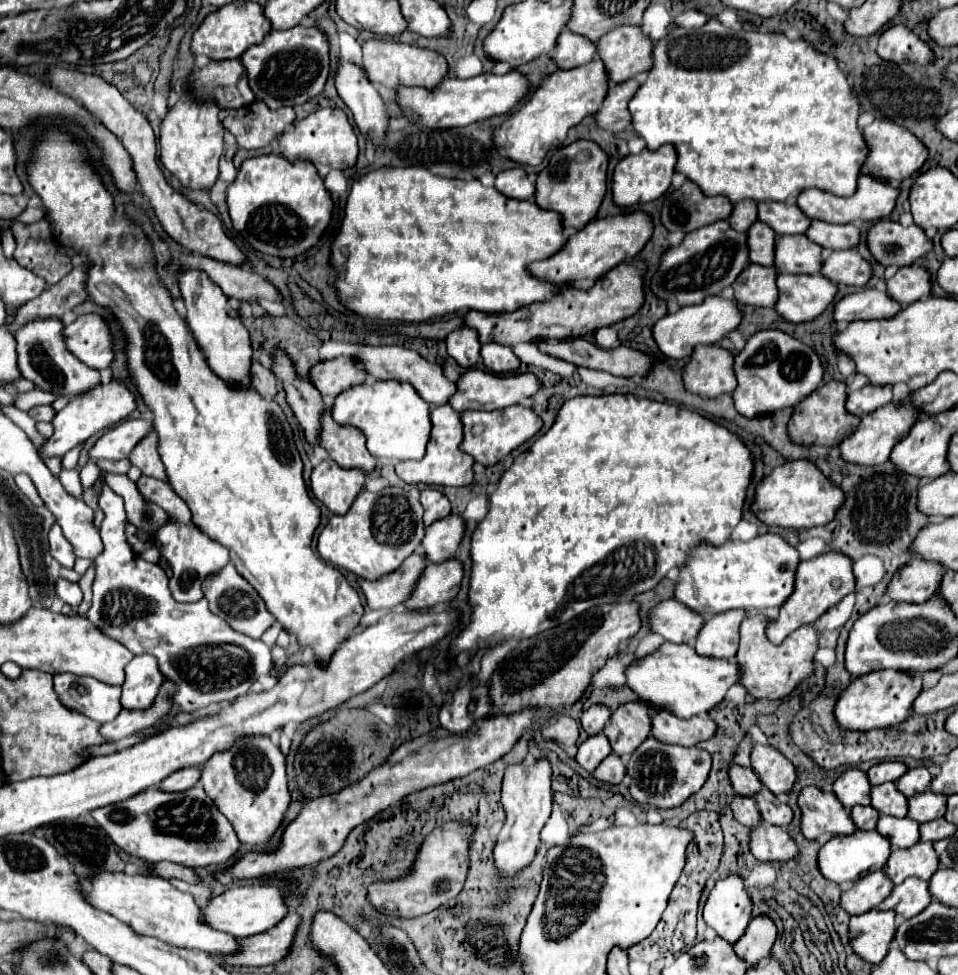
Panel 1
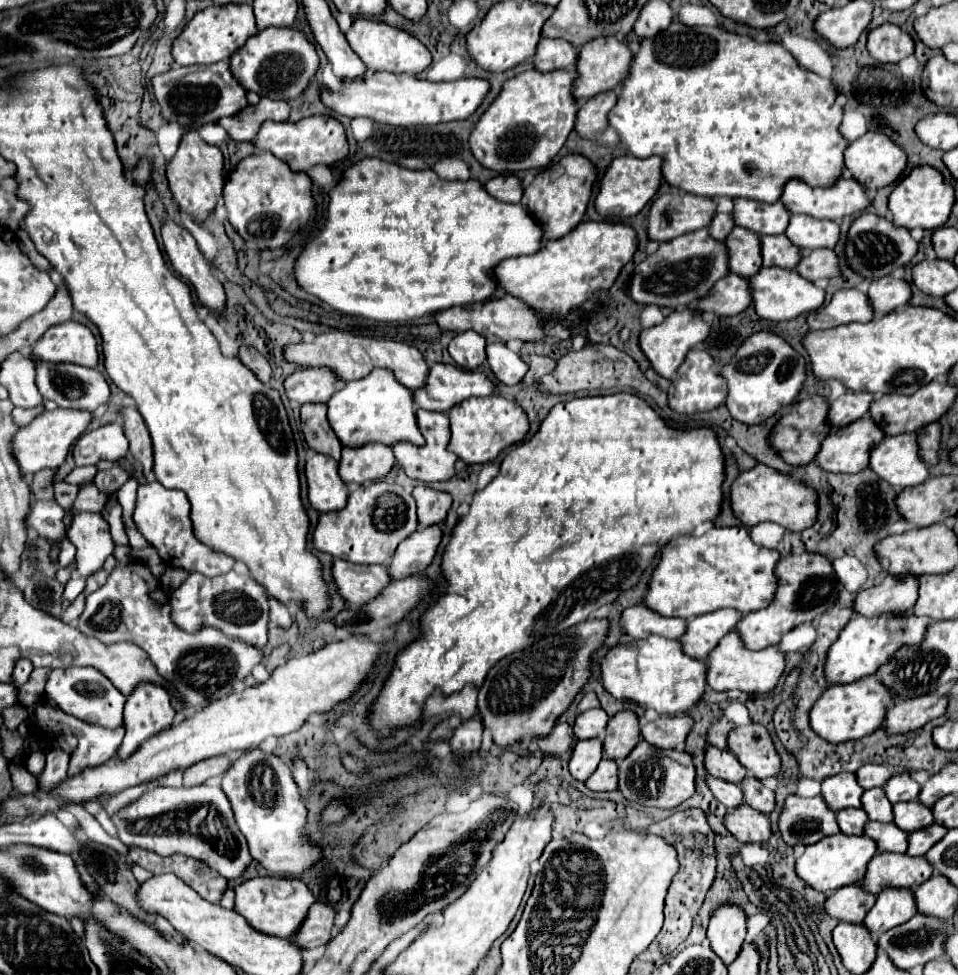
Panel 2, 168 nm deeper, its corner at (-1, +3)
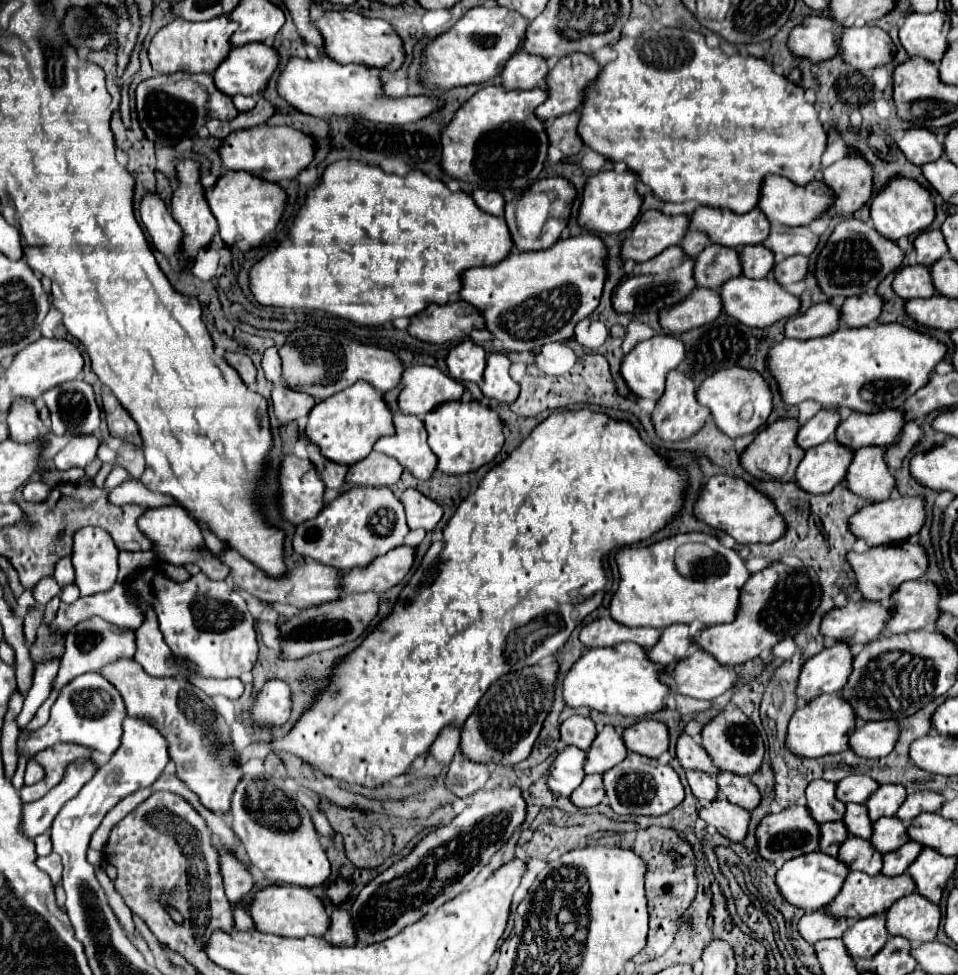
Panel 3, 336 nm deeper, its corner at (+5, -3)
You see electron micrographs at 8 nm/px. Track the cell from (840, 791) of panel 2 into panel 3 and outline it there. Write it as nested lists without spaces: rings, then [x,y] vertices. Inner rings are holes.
[[[813,780],[807,786],[807,808],[819,824],[841,820],[845,814],[845,804],[835,796],[837,786],[825,780]]]

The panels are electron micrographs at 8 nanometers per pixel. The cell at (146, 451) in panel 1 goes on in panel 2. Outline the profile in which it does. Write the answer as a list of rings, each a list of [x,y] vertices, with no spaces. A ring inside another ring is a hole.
[[[123,406],[121,414],[123,414],[123,430],[125,430],[125,436],[129,438],[129,452],[143,466],[145,476],[151,480],[153,446],[151,446],[149,430],[147,430],[141,414],[137,412],[137,408]]]

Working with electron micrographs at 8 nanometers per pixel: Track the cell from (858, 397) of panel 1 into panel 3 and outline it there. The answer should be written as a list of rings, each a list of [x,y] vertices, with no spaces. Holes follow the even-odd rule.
[[[823,408],[817,416],[813,416],[807,424],[801,426],[801,430],[797,434],[797,444],[803,450],[809,450],[809,448],[813,448],[817,444],[823,444],[825,440],[833,438],[839,422],[841,422],[839,410]]]

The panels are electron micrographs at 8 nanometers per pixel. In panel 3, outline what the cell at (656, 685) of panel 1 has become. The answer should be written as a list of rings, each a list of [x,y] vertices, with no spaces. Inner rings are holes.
[[[633,642],[611,648],[589,648],[567,672],[563,680],[563,698],[567,706],[587,706],[605,714],[643,718],[667,708],[665,700],[671,690],[659,680],[661,670],[665,670],[665,666],[649,662],[649,648]]]

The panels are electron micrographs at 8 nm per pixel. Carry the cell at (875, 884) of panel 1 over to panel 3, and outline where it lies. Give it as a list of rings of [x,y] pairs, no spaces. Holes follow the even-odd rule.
[[[821,908],[811,914],[805,914],[797,926],[801,936],[807,942],[815,944],[825,938],[841,938],[849,924],[849,918],[829,918],[829,914],[825,914],[825,908]]]

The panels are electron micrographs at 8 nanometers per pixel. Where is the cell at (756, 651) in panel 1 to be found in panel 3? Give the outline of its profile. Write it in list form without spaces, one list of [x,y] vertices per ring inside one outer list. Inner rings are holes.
[[[697,648],[687,658],[679,660],[661,680],[667,682],[673,692],[699,700],[715,700],[737,684],[739,674],[735,668],[721,666],[711,654]]]

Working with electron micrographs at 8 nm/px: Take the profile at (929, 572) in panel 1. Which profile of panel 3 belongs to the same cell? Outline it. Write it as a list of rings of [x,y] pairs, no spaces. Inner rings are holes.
[[[859,598],[827,612],[821,622],[821,632],[835,640],[847,640],[855,650],[861,650],[867,642],[881,636],[885,622],[889,622],[889,606]]]

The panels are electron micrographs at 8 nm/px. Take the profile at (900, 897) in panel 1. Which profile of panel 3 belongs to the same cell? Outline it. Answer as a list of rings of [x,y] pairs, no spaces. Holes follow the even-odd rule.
[[[885,914],[861,918],[843,934],[843,942],[853,958],[871,958],[885,946],[889,932],[885,930]]]

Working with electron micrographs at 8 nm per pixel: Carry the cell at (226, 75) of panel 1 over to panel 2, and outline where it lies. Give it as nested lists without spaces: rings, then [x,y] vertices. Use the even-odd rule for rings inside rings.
[[[175,66],[169,72],[157,74],[151,78],[151,86],[155,92],[155,100],[161,106],[161,116],[165,122],[175,122],[181,128],[205,126],[209,122],[217,122],[223,116],[233,116],[247,106],[245,88],[231,78],[227,84],[217,72],[209,66]]]

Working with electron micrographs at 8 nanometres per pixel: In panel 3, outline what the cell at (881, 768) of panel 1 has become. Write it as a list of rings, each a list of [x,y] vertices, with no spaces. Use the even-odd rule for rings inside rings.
[[[851,774],[837,784],[837,798],[845,804],[849,802],[863,804],[869,798],[869,794],[873,794],[877,788],[879,784],[873,778],[865,774]]]

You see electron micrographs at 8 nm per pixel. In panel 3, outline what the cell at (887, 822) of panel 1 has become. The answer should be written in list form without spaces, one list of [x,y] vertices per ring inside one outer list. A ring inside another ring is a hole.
[[[849,836],[839,850],[839,860],[849,866],[849,870],[859,870],[871,876],[881,874],[881,852],[873,850],[873,844],[865,838]]]

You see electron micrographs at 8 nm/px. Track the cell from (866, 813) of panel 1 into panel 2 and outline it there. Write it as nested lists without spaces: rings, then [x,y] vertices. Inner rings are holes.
[[[847,808],[837,814],[837,824],[843,834],[853,834],[853,836],[863,834],[865,822],[867,822],[867,816],[861,808]]]

